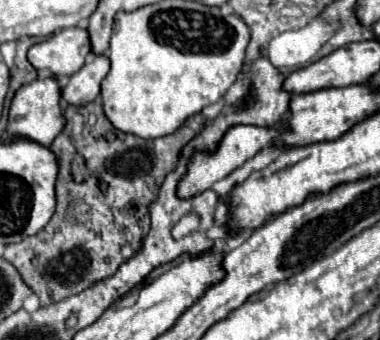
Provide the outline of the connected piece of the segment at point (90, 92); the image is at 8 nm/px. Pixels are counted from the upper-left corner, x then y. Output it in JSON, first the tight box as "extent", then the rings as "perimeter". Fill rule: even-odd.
{"extent":[62,55,110,107],"perimeter":[[[92,55],[84,63],[84,67],[74,73],[66,87],[62,87],[62,97],[74,105],[84,107],[100,95],[100,83],[108,75],[110,61],[106,55]]]}

